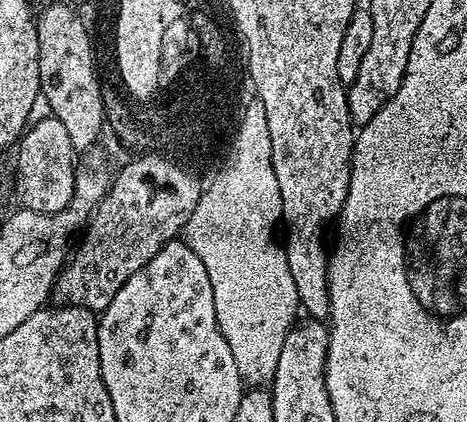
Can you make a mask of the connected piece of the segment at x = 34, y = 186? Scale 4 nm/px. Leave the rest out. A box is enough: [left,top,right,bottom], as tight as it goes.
[16,116,79,213]

